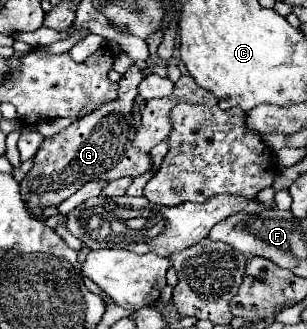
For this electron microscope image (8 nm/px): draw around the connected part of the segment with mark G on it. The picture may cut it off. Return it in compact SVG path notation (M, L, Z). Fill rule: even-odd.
M133 63L119 79L119 97L113 103L105 103L101 109L73 121L65 131L43 141L35 155L35 165L21 181L21 199L33 217L41 217L45 207L57 207L87 181L95 179L121 179L139 177L151 169L151 157L133 149L133 101L143 75Z

